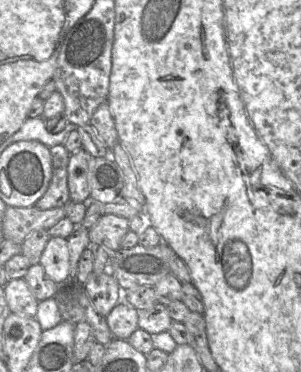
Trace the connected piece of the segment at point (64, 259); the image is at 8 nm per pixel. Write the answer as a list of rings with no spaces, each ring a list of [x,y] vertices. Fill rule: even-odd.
[[[51,237],[40,257],[39,263],[46,276],[55,283],[65,283],[69,278],[69,250],[67,241]]]

